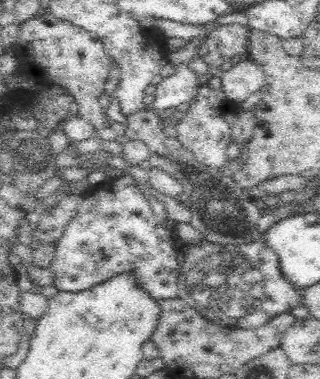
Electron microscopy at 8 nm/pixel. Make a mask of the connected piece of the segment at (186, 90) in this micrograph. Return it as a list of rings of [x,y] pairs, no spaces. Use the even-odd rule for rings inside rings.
[[[176,61],[174,65],[174,74],[168,78],[164,78],[164,80],[157,85],[156,91],[154,91],[153,95],[156,97],[154,99],[153,105],[150,107],[155,111],[164,111],[164,109],[170,109],[170,107],[176,107],[181,103],[192,103],[194,99],[197,97],[198,91],[201,87],[199,82],[197,81],[198,75],[194,73],[185,62]]]

